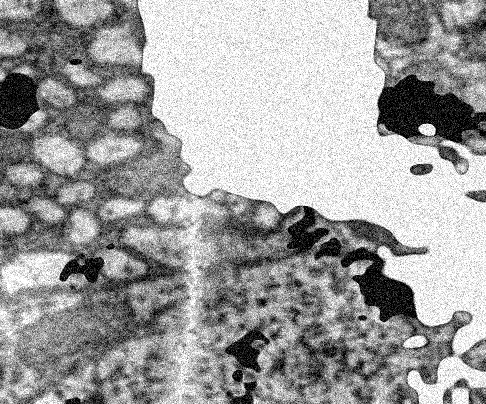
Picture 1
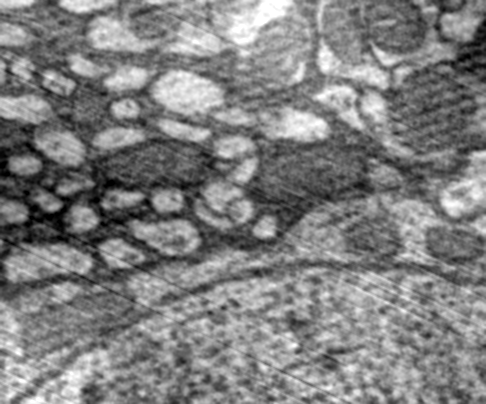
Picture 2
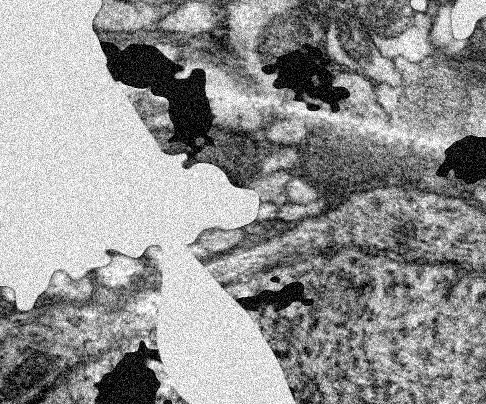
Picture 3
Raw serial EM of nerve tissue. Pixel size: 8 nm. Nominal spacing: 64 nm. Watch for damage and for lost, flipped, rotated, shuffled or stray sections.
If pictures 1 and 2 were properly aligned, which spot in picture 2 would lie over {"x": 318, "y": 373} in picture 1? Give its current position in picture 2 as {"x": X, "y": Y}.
{"x": 318, "y": 384}

